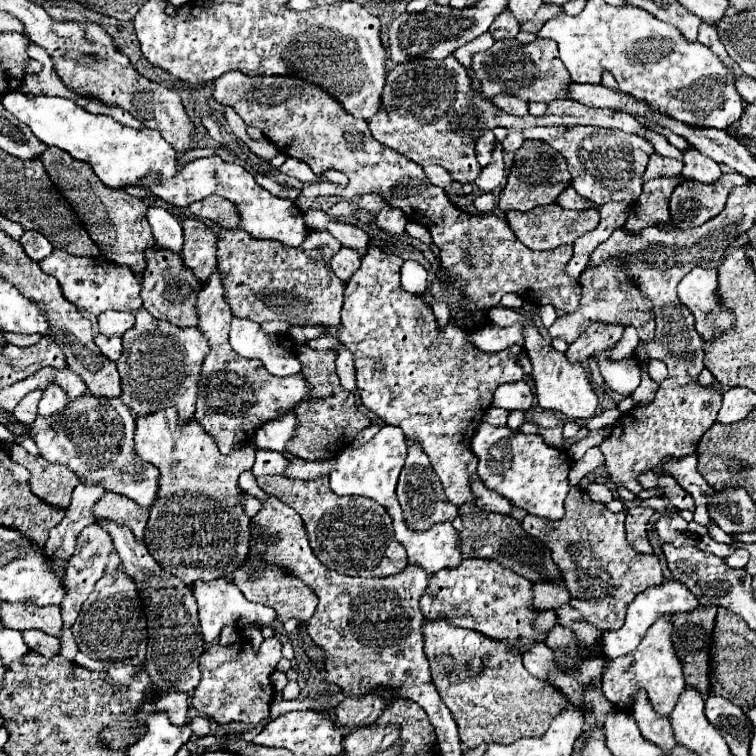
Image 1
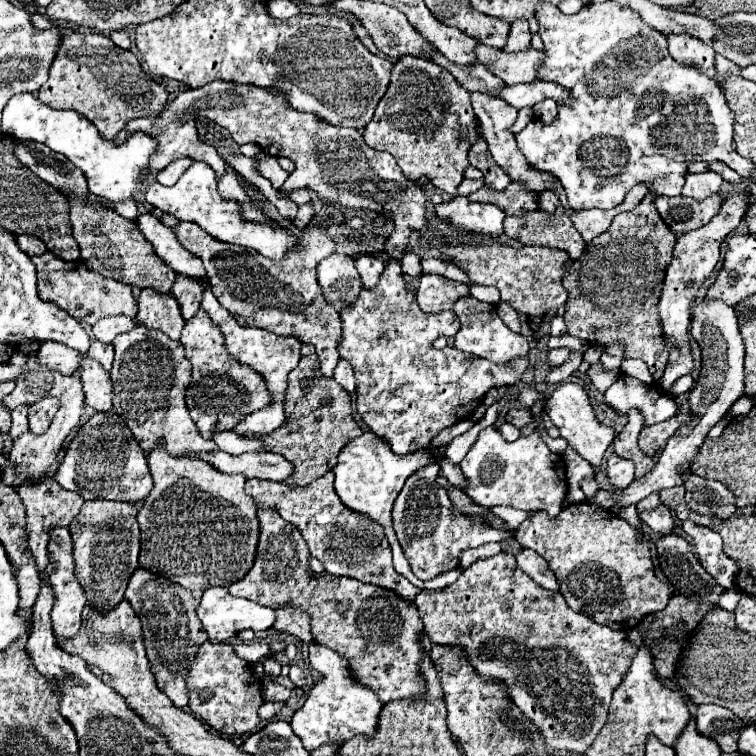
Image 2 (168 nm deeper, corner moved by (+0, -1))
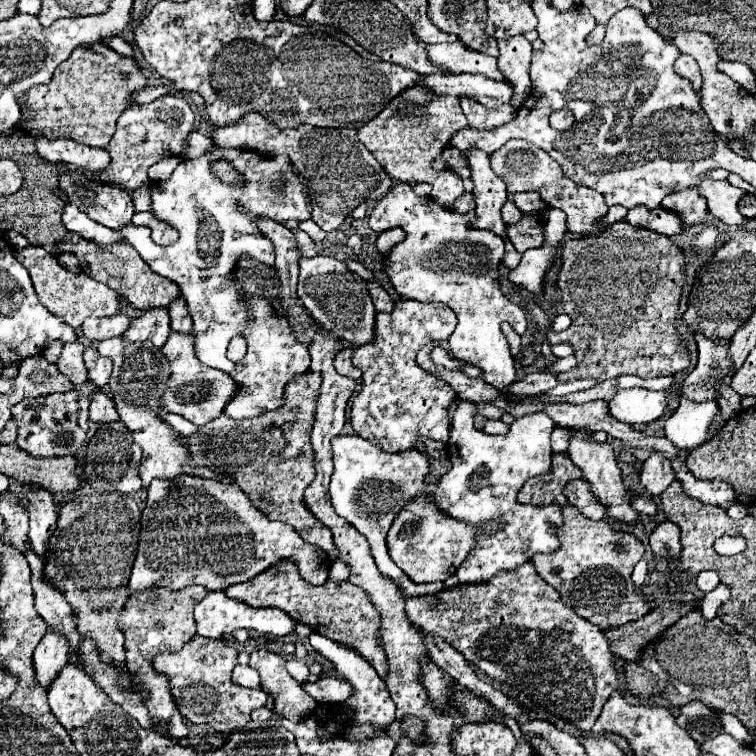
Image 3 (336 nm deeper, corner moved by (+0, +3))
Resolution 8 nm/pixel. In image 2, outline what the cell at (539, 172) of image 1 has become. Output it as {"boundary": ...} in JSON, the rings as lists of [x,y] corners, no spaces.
{"boundary":[[[508,184],[504,192],[492,192],[486,186],[468,196],[472,202],[496,204],[508,216],[522,216],[524,212],[536,210],[536,194],[528,192],[524,184]]]}

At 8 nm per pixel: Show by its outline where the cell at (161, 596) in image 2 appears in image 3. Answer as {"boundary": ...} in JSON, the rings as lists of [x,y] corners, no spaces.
{"boundary":[[[188,586],[180,592],[168,592],[168,588],[160,588],[156,596],[152,592],[136,592],[136,596],[130,596],[126,600],[126,606],[120,616],[120,628],[126,636],[124,648],[126,648],[126,664],[128,668],[142,680],[146,692],[148,692],[148,710],[152,718],[166,720],[172,728],[170,734],[176,738],[188,736],[188,726],[184,718],[180,716],[176,702],[172,700],[172,690],[168,688],[168,678],[160,676],[156,668],[152,668],[152,660],[160,652],[180,652],[180,648],[196,636],[196,622],[194,622],[194,606],[206,596],[206,588],[200,586]]]}

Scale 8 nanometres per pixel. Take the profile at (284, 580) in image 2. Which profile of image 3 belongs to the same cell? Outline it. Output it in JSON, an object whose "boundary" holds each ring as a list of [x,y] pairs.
{"boundary":[[[280,560],[280,564],[274,564],[268,572],[260,572],[260,576],[254,576],[248,582],[232,584],[226,594],[256,608],[274,606],[284,610],[292,620],[310,626],[320,636],[332,638],[334,642],[358,652],[370,662],[382,680],[388,676],[388,660],[384,656],[384,646],[380,644],[380,612],[376,612],[360,586],[354,586],[352,582],[334,582],[330,578],[322,586],[314,586],[300,576],[292,560]]]}

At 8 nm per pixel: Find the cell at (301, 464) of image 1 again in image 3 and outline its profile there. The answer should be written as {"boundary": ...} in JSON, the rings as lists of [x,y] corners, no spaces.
{"boundary":[[[108,338],[94,344],[102,356],[110,356],[114,362],[114,370],[110,376],[110,394],[120,414],[120,420],[132,432],[134,442],[142,448],[142,464],[140,464],[140,478],[144,488],[150,486],[154,478],[172,480],[178,474],[192,474],[202,478],[216,478],[220,482],[234,482],[232,476],[224,476],[212,472],[212,468],[200,468],[192,464],[192,456],[188,456],[188,444],[180,442],[180,434],[160,418],[160,396],[164,396],[164,388],[168,386],[168,360],[164,360],[164,352],[152,344],[152,340],[144,340],[144,344],[128,344],[118,338]]]}

